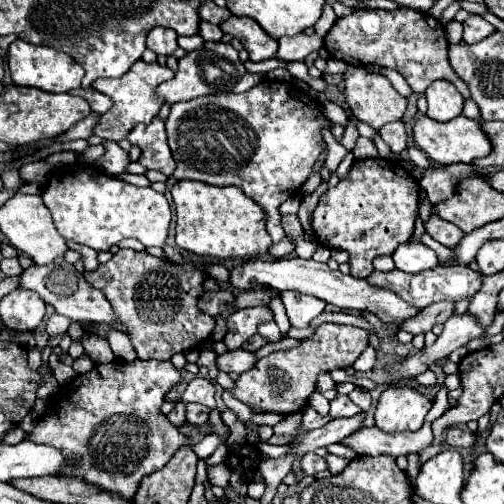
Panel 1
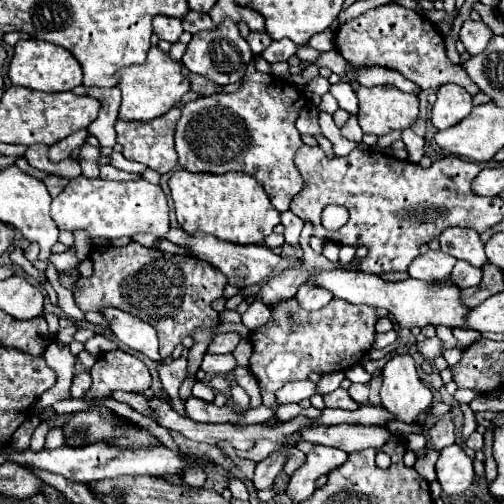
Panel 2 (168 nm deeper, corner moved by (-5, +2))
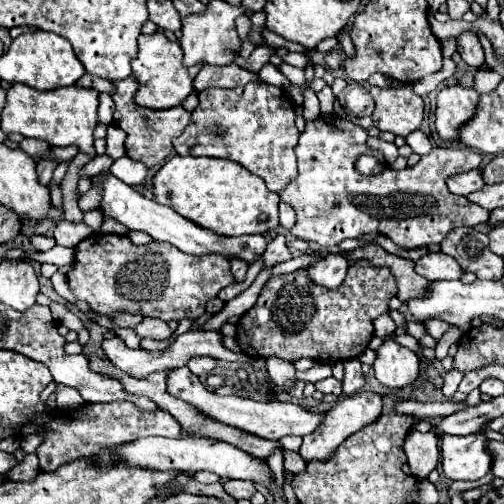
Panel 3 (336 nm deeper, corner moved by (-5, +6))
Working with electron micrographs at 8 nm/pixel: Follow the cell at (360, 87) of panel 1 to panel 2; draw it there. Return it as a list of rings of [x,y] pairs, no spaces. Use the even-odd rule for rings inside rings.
[[[394,86],[358,88],[358,122],[364,134],[384,136],[392,130],[410,128],[418,118],[418,96],[404,94]]]

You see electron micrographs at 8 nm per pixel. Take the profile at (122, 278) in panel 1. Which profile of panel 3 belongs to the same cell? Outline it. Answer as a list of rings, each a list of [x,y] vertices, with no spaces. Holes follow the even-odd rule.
[[[92,234],[86,240],[82,240],[74,248],[74,260],[76,266],[72,272],[68,272],[68,284],[72,294],[86,302],[94,312],[110,316],[112,312],[130,312],[130,314],[140,314],[140,316],[152,316],[160,318],[164,322],[170,320],[184,320],[192,318],[196,320],[206,312],[206,302],[216,298],[218,292],[232,284],[232,272],[230,272],[230,262],[220,256],[208,256],[208,258],[196,258],[180,252],[176,246],[166,244],[166,242],[150,242],[146,246],[134,244],[128,236],[116,236],[116,234]]]

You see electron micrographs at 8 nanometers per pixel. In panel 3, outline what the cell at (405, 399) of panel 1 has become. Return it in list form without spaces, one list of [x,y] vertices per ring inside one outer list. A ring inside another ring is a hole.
[[[386,340],[378,348],[378,358],[372,364],[376,378],[388,388],[412,386],[420,374],[418,366],[418,356],[394,340]]]

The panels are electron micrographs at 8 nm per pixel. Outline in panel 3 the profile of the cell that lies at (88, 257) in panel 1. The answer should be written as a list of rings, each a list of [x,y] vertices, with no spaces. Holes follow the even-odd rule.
[[[60,220],[54,228],[54,238],[56,238],[56,244],[60,246],[68,246],[68,248],[76,248],[84,238],[88,238],[92,234],[92,230],[80,222],[80,224],[74,224],[74,222],[66,222],[66,220]]]

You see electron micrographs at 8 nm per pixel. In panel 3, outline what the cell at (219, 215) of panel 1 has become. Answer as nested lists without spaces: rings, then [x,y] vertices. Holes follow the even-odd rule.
[[[174,156],[170,158],[154,176],[154,196],[156,202],[170,206],[180,216],[192,220],[194,224],[216,230],[224,236],[242,236],[242,234],[264,234],[278,226],[278,194],[270,192],[262,178],[252,176],[244,166],[232,160],[220,158],[194,158],[194,156]]]

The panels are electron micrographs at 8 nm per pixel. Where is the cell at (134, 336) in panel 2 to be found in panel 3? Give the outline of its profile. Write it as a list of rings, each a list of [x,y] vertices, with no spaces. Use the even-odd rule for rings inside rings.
[[[144,318],[138,326],[134,326],[134,332],[140,338],[152,338],[152,340],[166,340],[172,336],[170,326],[158,318]]]

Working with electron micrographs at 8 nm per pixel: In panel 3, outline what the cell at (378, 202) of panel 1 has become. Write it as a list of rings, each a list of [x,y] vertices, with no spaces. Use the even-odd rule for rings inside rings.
[[[322,116],[314,122],[306,122],[306,130],[300,134],[298,146],[294,151],[297,157],[298,178],[280,192],[280,200],[290,204],[296,210],[296,224],[290,230],[296,238],[318,242],[320,246],[336,246],[344,238],[358,238],[364,234],[382,234],[388,236],[396,246],[404,250],[422,248],[434,242],[442,242],[444,236],[458,228],[458,226],[476,226],[482,222],[488,222],[490,210],[484,210],[482,206],[474,206],[468,202],[466,196],[456,196],[448,190],[446,178],[468,172],[472,168],[480,168],[482,156],[478,152],[472,152],[466,146],[460,148],[434,148],[430,154],[422,156],[420,162],[412,168],[404,170],[392,170],[386,162],[380,150],[370,150],[366,146],[368,132],[362,126],[356,126],[344,118],[336,116]],[[362,154],[372,154],[378,158],[378,162],[384,166],[382,172],[364,176],[356,170],[356,160]]]

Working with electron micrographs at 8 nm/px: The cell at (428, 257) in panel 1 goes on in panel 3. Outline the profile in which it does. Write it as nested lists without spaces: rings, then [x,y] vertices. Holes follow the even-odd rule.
[[[430,252],[416,262],[416,272],[428,280],[458,280],[462,274],[460,264],[442,252]]]

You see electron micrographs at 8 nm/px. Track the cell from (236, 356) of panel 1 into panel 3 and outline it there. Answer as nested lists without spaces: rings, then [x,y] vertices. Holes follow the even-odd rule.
[[[202,356],[202,358],[192,358],[186,366],[196,374],[196,376],[208,376],[212,374],[212,370],[216,368],[216,362],[214,358],[208,358],[208,356]]]

